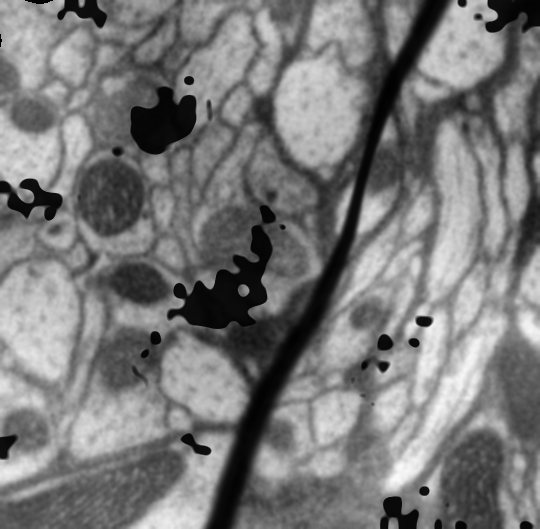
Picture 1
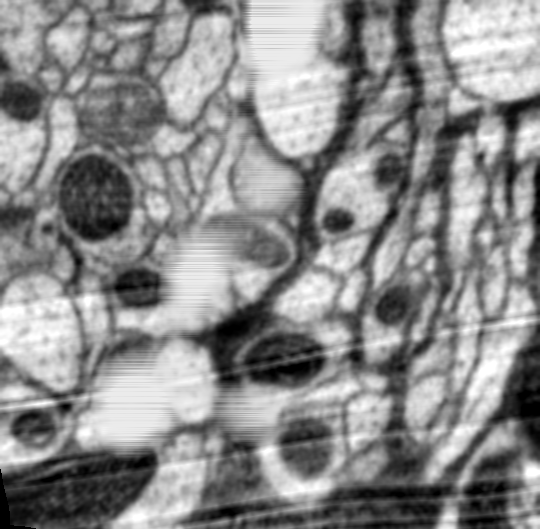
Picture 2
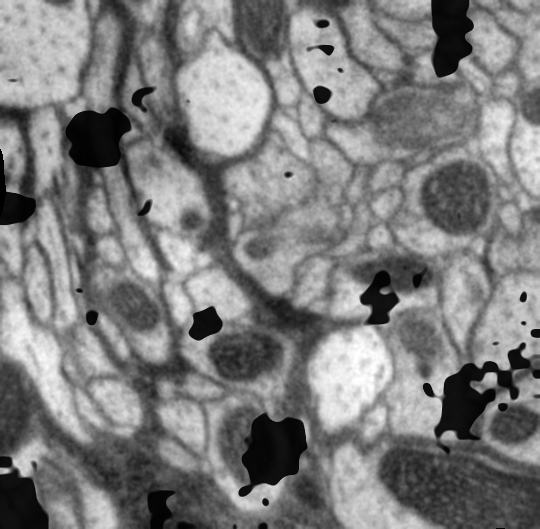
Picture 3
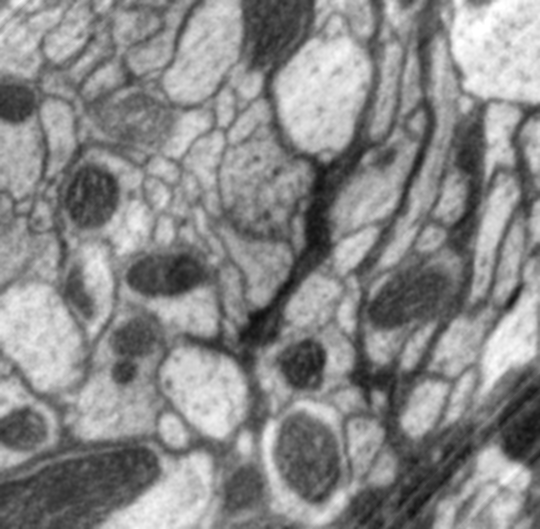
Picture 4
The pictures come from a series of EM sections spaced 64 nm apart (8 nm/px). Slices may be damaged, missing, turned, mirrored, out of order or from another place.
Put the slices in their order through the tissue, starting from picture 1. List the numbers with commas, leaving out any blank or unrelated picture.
1, 2, 3, 4

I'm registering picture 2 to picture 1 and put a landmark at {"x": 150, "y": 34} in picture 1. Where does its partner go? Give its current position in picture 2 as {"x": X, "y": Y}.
{"x": 134, "y": 34}

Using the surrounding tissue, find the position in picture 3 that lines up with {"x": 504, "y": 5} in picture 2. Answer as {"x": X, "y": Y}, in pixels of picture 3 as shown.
{"x": 38, "y": 11}

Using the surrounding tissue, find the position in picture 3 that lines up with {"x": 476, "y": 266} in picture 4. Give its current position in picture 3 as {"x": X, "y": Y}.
{"x": 66, "y": 276}

